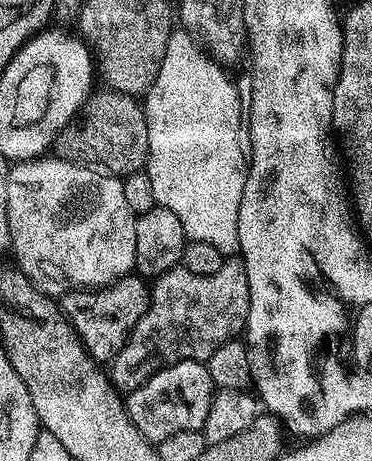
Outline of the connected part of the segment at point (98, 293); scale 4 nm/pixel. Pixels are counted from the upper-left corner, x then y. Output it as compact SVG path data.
M131 275L93 291L71 289L61 294L60 308L90 356L99 363L109 363L124 347L136 323L140 323L144 311L148 311L149 302L150 289L147 282L141 276Z

